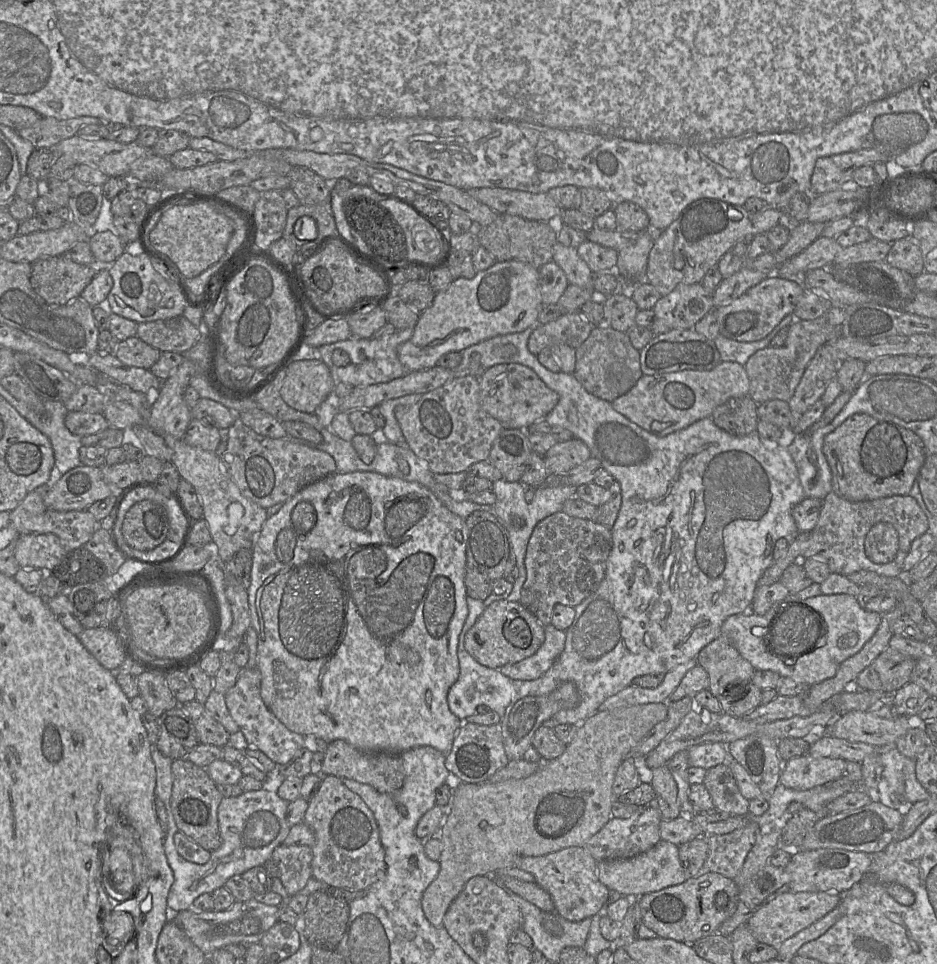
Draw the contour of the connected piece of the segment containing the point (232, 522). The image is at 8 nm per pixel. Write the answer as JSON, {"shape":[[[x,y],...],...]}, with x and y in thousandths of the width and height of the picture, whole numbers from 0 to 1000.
{"shape":[[[174,451],[176,460],[185,467],[182,479],[194,497],[202,500],[210,510],[217,527],[217,538],[221,541],[226,568],[241,584],[259,568],[270,568],[270,557],[276,554],[286,537],[285,529],[257,512],[243,494],[235,473],[228,468],[199,461],[194,455]]]}

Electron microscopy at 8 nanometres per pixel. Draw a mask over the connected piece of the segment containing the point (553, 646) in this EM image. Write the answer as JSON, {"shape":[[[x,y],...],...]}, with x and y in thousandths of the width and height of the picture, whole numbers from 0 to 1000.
{"shape":[[[588,646],[582,649],[582,664],[568,680],[531,694],[550,705],[571,705],[577,702],[593,686],[603,670],[604,658]]]}

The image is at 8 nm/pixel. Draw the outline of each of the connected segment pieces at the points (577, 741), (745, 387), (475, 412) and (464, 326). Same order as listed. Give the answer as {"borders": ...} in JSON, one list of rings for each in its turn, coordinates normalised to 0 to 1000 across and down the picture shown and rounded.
{"borders":[[[[709,728],[638,737],[616,753],[615,761],[602,780],[591,788],[580,789],[570,803],[535,812],[491,812],[482,822],[469,860],[472,873],[470,904],[450,930],[450,943],[457,955],[471,962],[479,940],[506,909],[525,909],[534,901],[550,899],[554,889],[577,888],[609,878],[623,878],[653,849],[652,837],[658,830],[653,814],[661,794],[667,786],[677,784],[677,776],[711,743],[712,729]]],[[[769,374],[759,384],[728,384],[701,389],[687,389],[653,422],[695,450],[709,453],[741,438],[759,433],[761,425],[781,412],[799,409],[799,392],[794,379]]],[[[498,389],[486,391],[474,399],[449,410],[448,415],[438,421],[425,420],[422,433],[438,466],[456,478],[463,492],[497,490],[504,482],[521,477],[528,455],[538,445],[536,440],[523,432],[512,418],[512,391]]],[[[553,270],[529,271],[503,288],[486,288],[477,299],[465,304],[460,316],[447,326],[439,351],[424,361],[425,371],[435,386],[449,385],[466,379],[475,367],[529,349],[557,344],[573,336],[580,318],[574,279]]]]}

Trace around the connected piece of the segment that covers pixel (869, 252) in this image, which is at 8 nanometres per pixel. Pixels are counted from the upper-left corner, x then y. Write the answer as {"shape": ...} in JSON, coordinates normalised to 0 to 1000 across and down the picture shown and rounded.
{"shape":[[[930,247],[926,250],[900,257],[888,274],[905,276],[919,272],[943,271],[951,259],[951,254],[951,252]]]}

